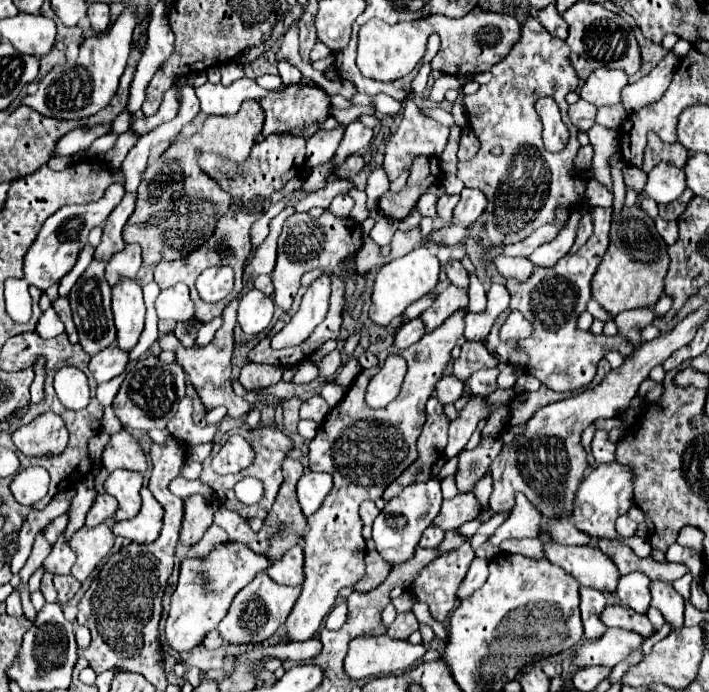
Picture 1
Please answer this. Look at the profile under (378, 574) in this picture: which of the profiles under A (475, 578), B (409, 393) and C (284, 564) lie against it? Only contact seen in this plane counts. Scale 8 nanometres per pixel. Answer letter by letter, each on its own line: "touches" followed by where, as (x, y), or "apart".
A: apart
B: touches (364, 570)
C: apart

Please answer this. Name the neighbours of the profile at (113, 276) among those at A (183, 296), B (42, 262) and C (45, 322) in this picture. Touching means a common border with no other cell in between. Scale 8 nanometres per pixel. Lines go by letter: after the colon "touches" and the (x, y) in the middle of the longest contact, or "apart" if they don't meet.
A: apart
B: apart
C: apart

